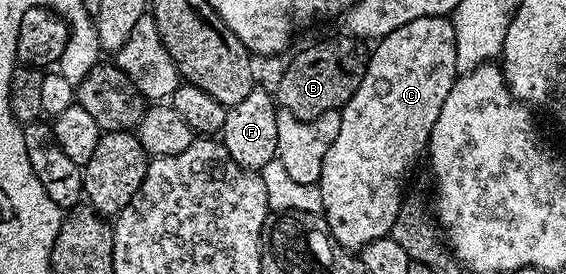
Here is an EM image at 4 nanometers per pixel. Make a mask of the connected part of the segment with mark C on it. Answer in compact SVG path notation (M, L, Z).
M428 16L427 18L415 18L415 22L407 22L399 26L391 34L381 37L376 41L374 50L368 57L365 65L365 73L355 90L355 94L348 100L344 108L340 109L341 121L339 122L339 135L335 142L331 142L331 150L327 150L327 158L323 158L323 170L319 187L321 190L321 206L323 219L328 227L330 236L342 249L360 250L367 247L371 242L386 239L395 226L396 216L400 212L403 203L401 187L405 184L405 175L417 164L417 159L422 159L423 153L429 146L429 135L435 126L435 118L439 118L439 110L443 110L443 102L447 102L447 94L451 94L451 86L456 82L459 73L455 64L455 30L452 19L443 16Z

